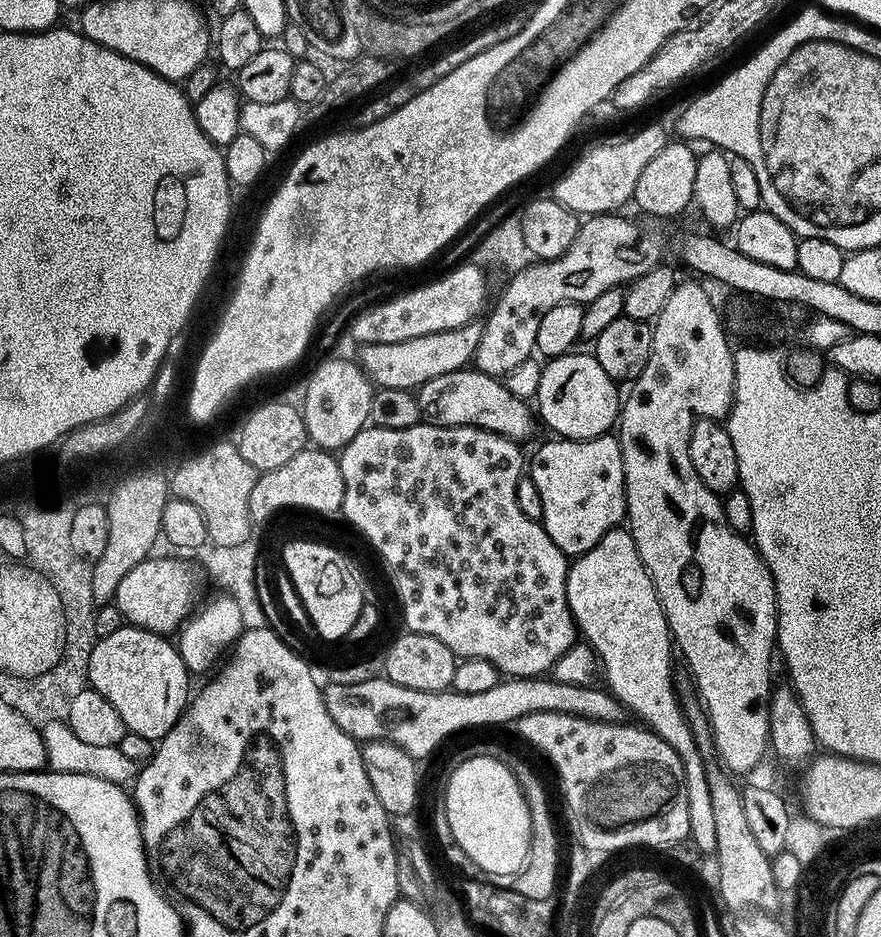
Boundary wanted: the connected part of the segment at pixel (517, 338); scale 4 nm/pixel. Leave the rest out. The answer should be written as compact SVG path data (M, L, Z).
M605 214L603 216L588 216L581 226L567 251L554 260L537 261L529 264L526 269L513 273L509 282L501 292L498 300L491 305L488 320L483 323L481 340L473 357L474 366L480 372L497 378L504 378L520 364L531 359L536 350L536 333L540 321L554 306L565 302L586 305L594 301L600 294L611 288L628 286L640 275L659 265L665 258L664 244L656 232L635 224L632 220L620 216L624 214Z

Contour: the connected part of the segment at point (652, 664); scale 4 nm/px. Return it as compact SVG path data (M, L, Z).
M621 526L610 529L610 531L608 531L594 547L590 550L586 550L581 556L577 556L571 561L568 577L566 578L566 598L568 599L568 608L572 611L573 618L576 619L579 635L583 637L594 651L596 651L596 659L600 661L603 679L608 679L608 684L606 683L607 691L611 692L612 695L617 696L625 709L627 709L631 715L633 712L633 714L637 716L637 718L635 717L637 721L647 725L651 731L655 732L657 736L662 737L662 739L664 739L667 744L679 754L680 761L684 767L684 781L686 782L686 798L688 799L690 820L696 820L696 832L700 832L700 836L704 836L704 832L708 832L708 828L712 828L712 822L714 821L714 802L710 802L710 786L708 785L708 779L706 778L704 759L698 750L698 746L694 742L694 734L690 730L688 721L684 718L681 697L679 695L676 697L676 688L672 685L672 652L674 656L674 637L668 630L668 619L664 617L664 611L660 605L660 599L656 593L654 582L650 578L646 566L642 566L642 558L638 558L638 546L634 546L634 538L627 527Z

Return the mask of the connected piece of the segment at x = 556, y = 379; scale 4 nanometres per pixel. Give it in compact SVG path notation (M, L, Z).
M569 350L560 356L553 356L543 365L541 382L534 397L534 408L544 419L548 428L553 428L557 437L565 440L589 440L611 433L617 427L620 409L622 407L622 392L619 392L617 381L612 380L602 366L599 365L595 355Z

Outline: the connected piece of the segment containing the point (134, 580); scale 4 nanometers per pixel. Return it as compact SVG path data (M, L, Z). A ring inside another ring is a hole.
M147 558L126 574L118 585L114 603L129 625L145 628L147 632L172 634L168 632L175 633L193 615L192 607L196 604L196 576L192 573L191 566L184 560L154 559Z

